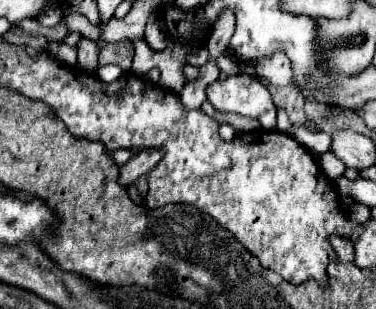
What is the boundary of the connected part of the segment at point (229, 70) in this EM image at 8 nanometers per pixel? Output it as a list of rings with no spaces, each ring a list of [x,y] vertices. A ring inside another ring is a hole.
[[[220,55],[220,57],[216,59],[216,65],[218,65],[218,69],[220,69],[226,77],[230,77],[230,75],[238,75],[238,73],[240,73],[236,61],[230,59],[228,55]]]

